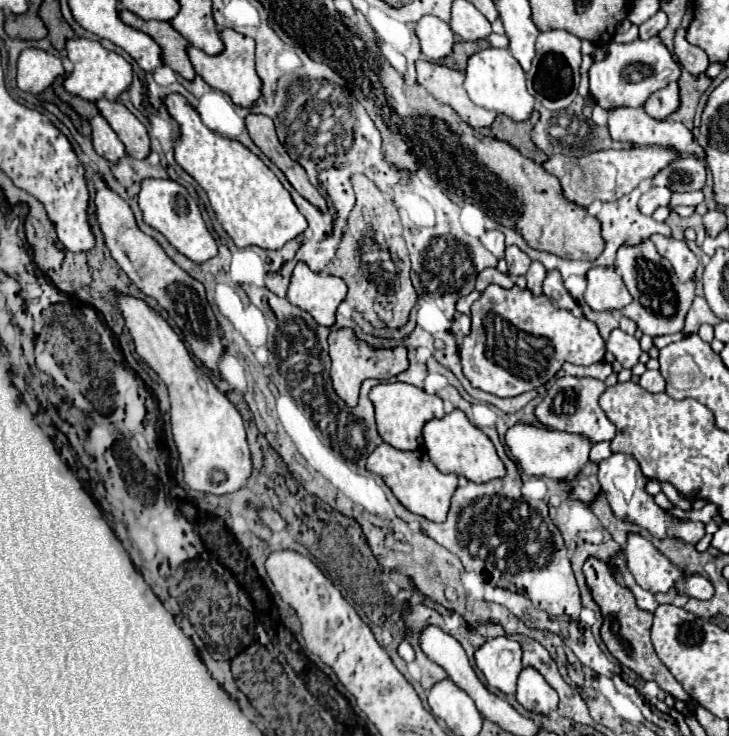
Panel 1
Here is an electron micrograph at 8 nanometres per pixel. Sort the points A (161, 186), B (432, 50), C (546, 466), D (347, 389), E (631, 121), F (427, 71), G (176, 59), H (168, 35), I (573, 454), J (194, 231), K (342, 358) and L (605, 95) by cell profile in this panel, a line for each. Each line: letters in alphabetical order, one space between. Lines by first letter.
A J
B
C I
D K
E
F
G H
L

